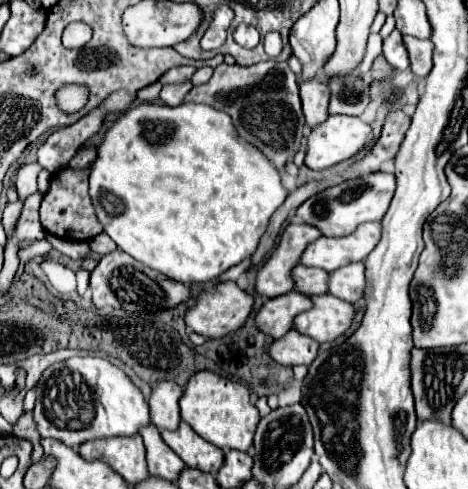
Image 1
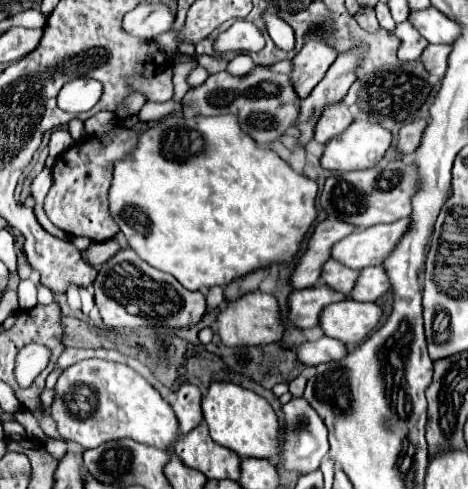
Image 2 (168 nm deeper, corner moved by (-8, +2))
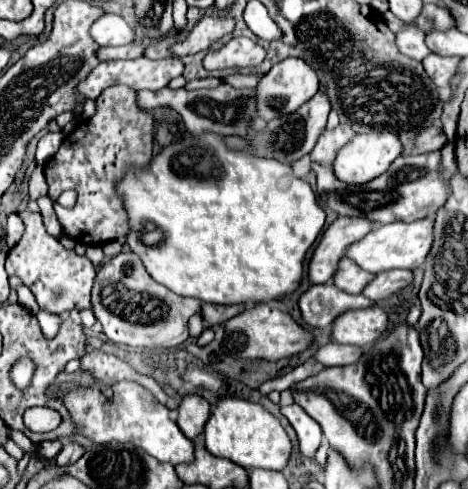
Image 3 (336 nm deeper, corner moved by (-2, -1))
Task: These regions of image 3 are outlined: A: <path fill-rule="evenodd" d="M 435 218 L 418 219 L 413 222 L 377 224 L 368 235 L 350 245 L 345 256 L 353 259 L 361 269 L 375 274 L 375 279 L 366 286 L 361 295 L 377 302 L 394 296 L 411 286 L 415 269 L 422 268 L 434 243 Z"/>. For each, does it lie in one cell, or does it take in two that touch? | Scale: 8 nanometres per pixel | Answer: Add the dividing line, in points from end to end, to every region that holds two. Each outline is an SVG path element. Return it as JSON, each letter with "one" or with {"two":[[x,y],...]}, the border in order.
{"A":{"two":[[412,270],[391,268],[375,274]]}}

